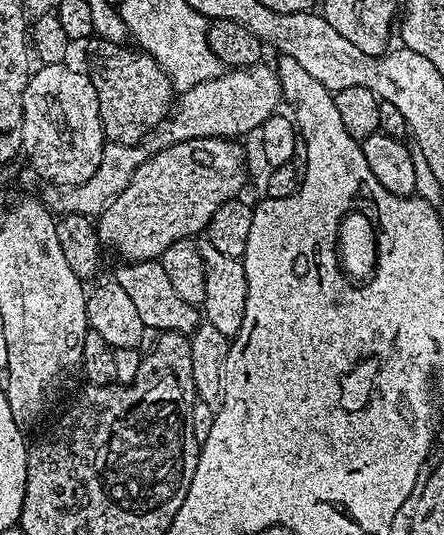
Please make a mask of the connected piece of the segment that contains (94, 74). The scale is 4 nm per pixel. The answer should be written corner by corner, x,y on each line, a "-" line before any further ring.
95,36
85,42
86,61
90,82
96,87
96,99
100,99
100,123
102,132
107,142
115,141
121,145
137,145
146,140
150,132
158,124
169,117
172,106
176,101
176,90
170,76
156,63
156,59
145,51
137,48
129,49
129,44
120,41
106,41
102,37

